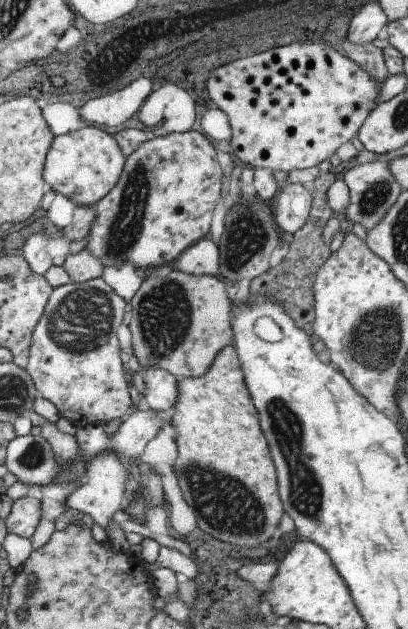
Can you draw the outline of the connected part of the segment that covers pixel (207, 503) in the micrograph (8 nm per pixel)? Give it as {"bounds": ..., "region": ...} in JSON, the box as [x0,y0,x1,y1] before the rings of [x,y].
{"bounds":[169,344,284,547],"region":[[[231,344],[228,345],[223,352],[220,352],[215,364],[206,375],[199,378],[182,378],[178,379],[178,381],[179,400],[173,411],[169,412],[169,415],[172,417],[172,419],[170,419],[172,427],[176,429],[176,443],[178,447],[178,455],[174,465],[176,469],[180,471],[177,478],[187,502],[195,511],[197,524],[200,525],[202,531],[210,533],[210,535],[216,537],[216,539],[222,539],[222,541],[228,541],[228,543],[234,543],[234,545],[240,545],[240,547],[260,547],[262,543],[266,543],[266,541],[272,537],[272,533],[274,533],[274,529],[276,529],[276,525],[278,525],[278,521],[280,521],[280,517],[282,517],[284,511],[282,511],[282,503],[280,503],[278,493],[276,493],[276,473],[274,473],[274,465],[272,465],[272,459],[270,459],[270,455],[268,455],[268,445],[266,445],[266,441],[264,441],[264,435],[262,435],[262,431],[260,431],[259,410],[256,409],[251,391],[248,390],[246,375],[244,374],[243,366],[240,363],[240,357],[236,348]]]}

